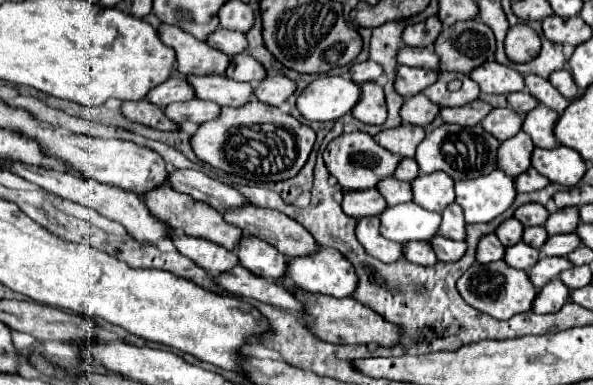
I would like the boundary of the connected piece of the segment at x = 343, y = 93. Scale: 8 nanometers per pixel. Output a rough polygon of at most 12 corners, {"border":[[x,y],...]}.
{"border":[[321,76],[297,96],[305,120],[349,114],[359,84]]}

